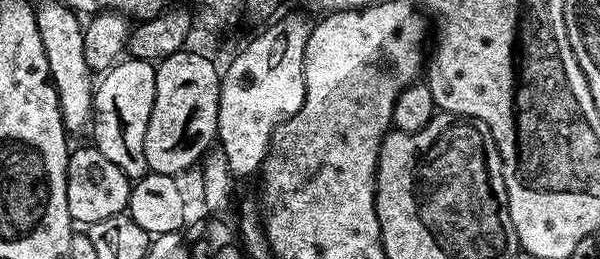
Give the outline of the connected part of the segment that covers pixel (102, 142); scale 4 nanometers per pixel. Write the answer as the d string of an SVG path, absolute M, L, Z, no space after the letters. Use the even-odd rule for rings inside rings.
M134 56L121 59L99 78L92 94L92 119L90 134L94 148L102 151L106 159L112 161L112 145L128 145L136 149L136 165L140 165L140 178L149 173L146 163L146 127L150 123L150 111L154 111L154 91L156 90L156 65ZM116 137L128 137L128 141L116 141Z

